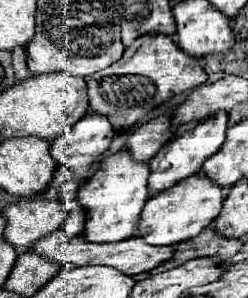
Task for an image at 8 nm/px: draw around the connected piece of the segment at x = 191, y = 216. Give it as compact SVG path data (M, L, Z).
M193 174L171 188L163 190L161 194L155 194L145 204L145 210L141 212L141 226L137 228L137 236L145 238L145 242L153 246L173 246L183 240L189 240L197 236L205 226L209 226L217 214L221 212L225 202L223 188L209 180L203 174Z

